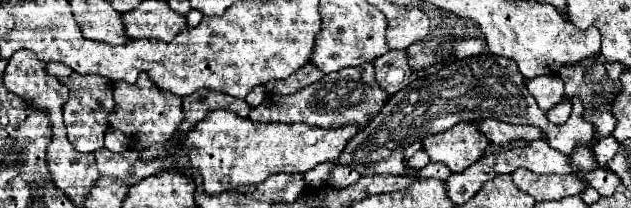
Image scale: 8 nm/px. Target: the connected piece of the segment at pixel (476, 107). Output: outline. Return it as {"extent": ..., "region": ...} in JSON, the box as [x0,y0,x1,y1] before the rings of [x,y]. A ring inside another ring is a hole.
{"extent":[302,52,594,186],"region":[[[482,52],[480,56],[464,58],[462,62],[448,62],[436,74],[412,80],[404,90],[400,90],[386,102],[378,116],[370,120],[370,126],[366,126],[346,144],[346,150],[336,162],[318,164],[302,176],[306,186],[324,186],[328,182],[330,170],[338,164],[348,164],[362,176],[372,176],[380,172],[402,174],[404,150],[408,144],[424,140],[426,134],[438,134],[442,130],[448,130],[448,126],[454,126],[456,122],[482,122],[484,118],[498,118],[500,122],[508,124],[534,124],[546,134],[550,146],[556,146],[556,150],[560,150],[562,154],[570,154],[570,150],[574,150],[574,142],[586,142],[586,146],[592,146],[594,142],[594,128],[580,118],[582,102],[574,98],[572,104],[574,110],[566,124],[550,124],[546,114],[542,114],[534,98],[526,92],[524,78],[514,60]]]}

